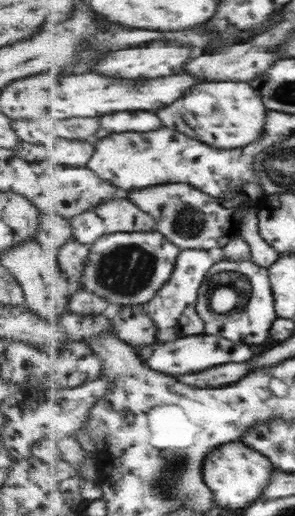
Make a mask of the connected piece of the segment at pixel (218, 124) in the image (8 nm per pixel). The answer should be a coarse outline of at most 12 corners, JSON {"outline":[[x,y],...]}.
{"outline":[[250,83],[198,85],[162,109],[216,149],[264,137],[268,109]]}

